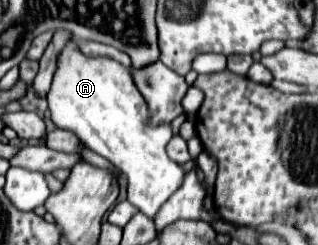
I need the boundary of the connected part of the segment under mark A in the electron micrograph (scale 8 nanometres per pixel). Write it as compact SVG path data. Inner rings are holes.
M72 37L60 51L60 57L56 61L56 73L52 87L46 95L48 99L48 109L50 109L50 119L56 127L60 129L72 129L88 149L94 153L106 157L110 163L114 163L128 179L128 201L136 205L146 217L154 217L158 209L164 205L164 201L182 185L184 181L184 171L178 163L168 159L166 155L166 145L172 139L170 125L158 125L150 127L148 125L148 109L144 105L144 99L140 97L140 91L136 89L132 81L130 69L122 67L118 61L112 57L90 57L80 51L80 43Z

